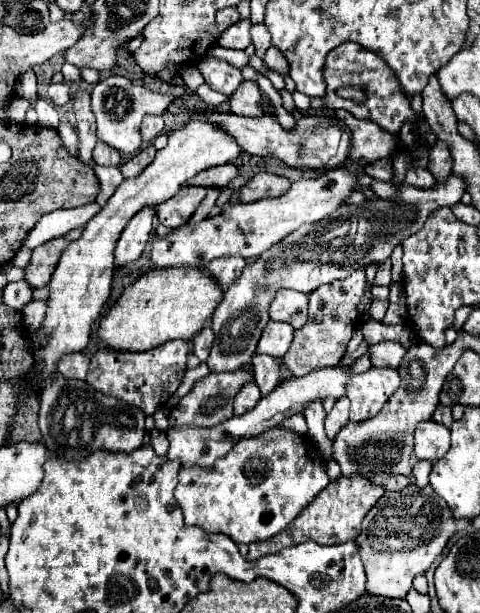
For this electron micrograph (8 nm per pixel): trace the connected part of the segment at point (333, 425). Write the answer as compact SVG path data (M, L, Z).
M340 397L332 411L326 415L326 435L330 439L336 437L336 433L348 423L348 413L350 413L350 401L346 397Z

